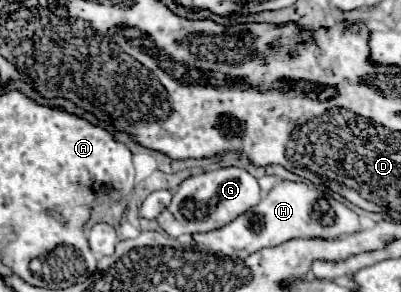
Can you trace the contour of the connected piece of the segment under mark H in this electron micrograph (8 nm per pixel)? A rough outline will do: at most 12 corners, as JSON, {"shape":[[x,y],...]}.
{"shape":[[282,181],[228,225],[192,237],[230,257],[360,231],[358,215]]}

